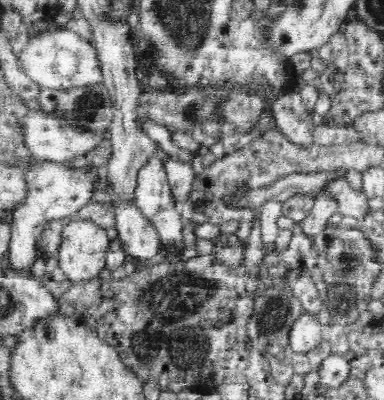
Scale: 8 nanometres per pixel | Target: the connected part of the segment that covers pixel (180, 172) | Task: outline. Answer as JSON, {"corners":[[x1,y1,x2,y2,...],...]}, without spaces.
{"corners":[[169,157,165,160,165,167,174,203,180,209,190,197,196,174,191,164]]}

